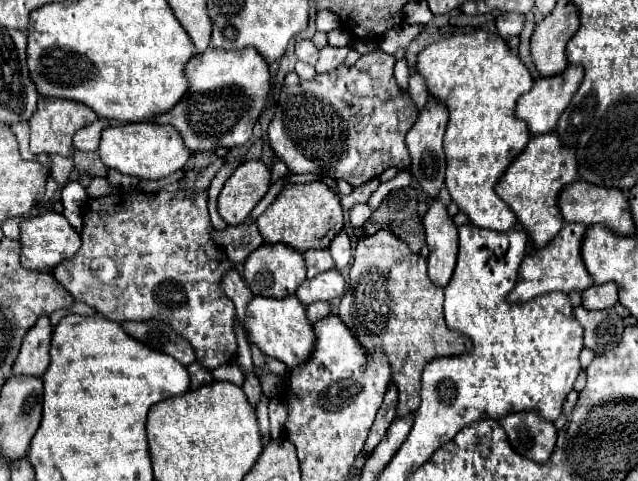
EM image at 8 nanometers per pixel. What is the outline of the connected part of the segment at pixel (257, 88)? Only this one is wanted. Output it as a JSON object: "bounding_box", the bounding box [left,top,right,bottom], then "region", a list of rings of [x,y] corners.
{"bounding_box":[155,49,271,153],"region":[[[207,49],[201,55],[193,55],[185,65],[185,77],[189,89],[183,99],[167,113],[155,115],[159,125],[171,125],[183,137],[189,151],[215,153],[217,147],[241,147],[249,141],[253,125],[261,115],[271,89],[269,65],[255,53],[255,49],[243,49],[243,53],[231,53],[221,49]]]}

